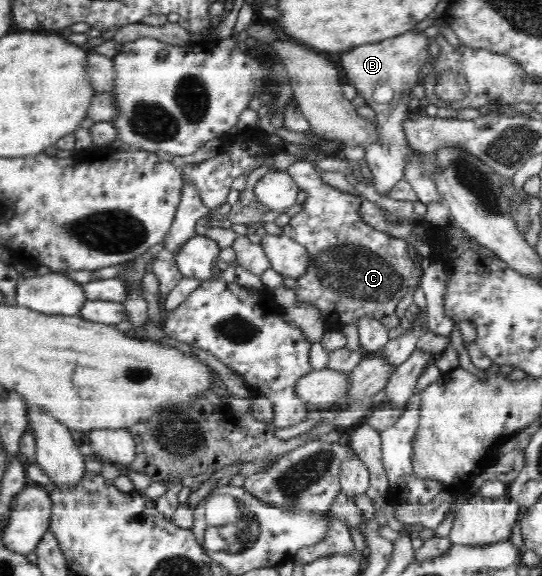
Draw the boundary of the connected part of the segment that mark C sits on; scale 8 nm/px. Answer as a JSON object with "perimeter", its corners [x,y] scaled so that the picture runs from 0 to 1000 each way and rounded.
{"perimeter":[[[579,274],[550,276],[530,290],[530,299],[542,309],[550,328],[566,335],[565,356],[559,356],[557,365],[520,394],[524,406],[563,429],[563,439],[570,448],[561,477],[546,484],[548,495],[542,503],[550,521],[544,531],[574,526],[592,542],[596,561],[613,571],[627,571],[677,552],[701,559],[716,575],[734,568],[738,552],[731,545],[731,536],[755,505],[762,476],[762,455],[751,420],[744,413],[729,413],[690,398],[679,385],[668,382],[661,363],[670,344],[605,325],[579,288]]]}

